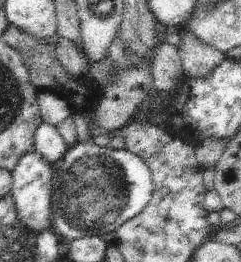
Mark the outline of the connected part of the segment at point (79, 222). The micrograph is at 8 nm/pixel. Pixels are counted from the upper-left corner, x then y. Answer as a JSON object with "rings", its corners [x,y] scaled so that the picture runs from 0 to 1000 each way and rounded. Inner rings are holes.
{"rings":[[[531,569],[440,573],[415,588],[349,588],[340,603],[307,618],[290,618],[290,634],[274,634],[261,653],[232,645],[216,695],[216,786],[224,805],[212,813],[224,832],[224,874],[237,893],[274,924],[340,905],[378,905],[407,897],[473,889],[506,855],[556,832],[598,790],[635,740],[635,672],[618,634],[606,622],[548,588]]]}

